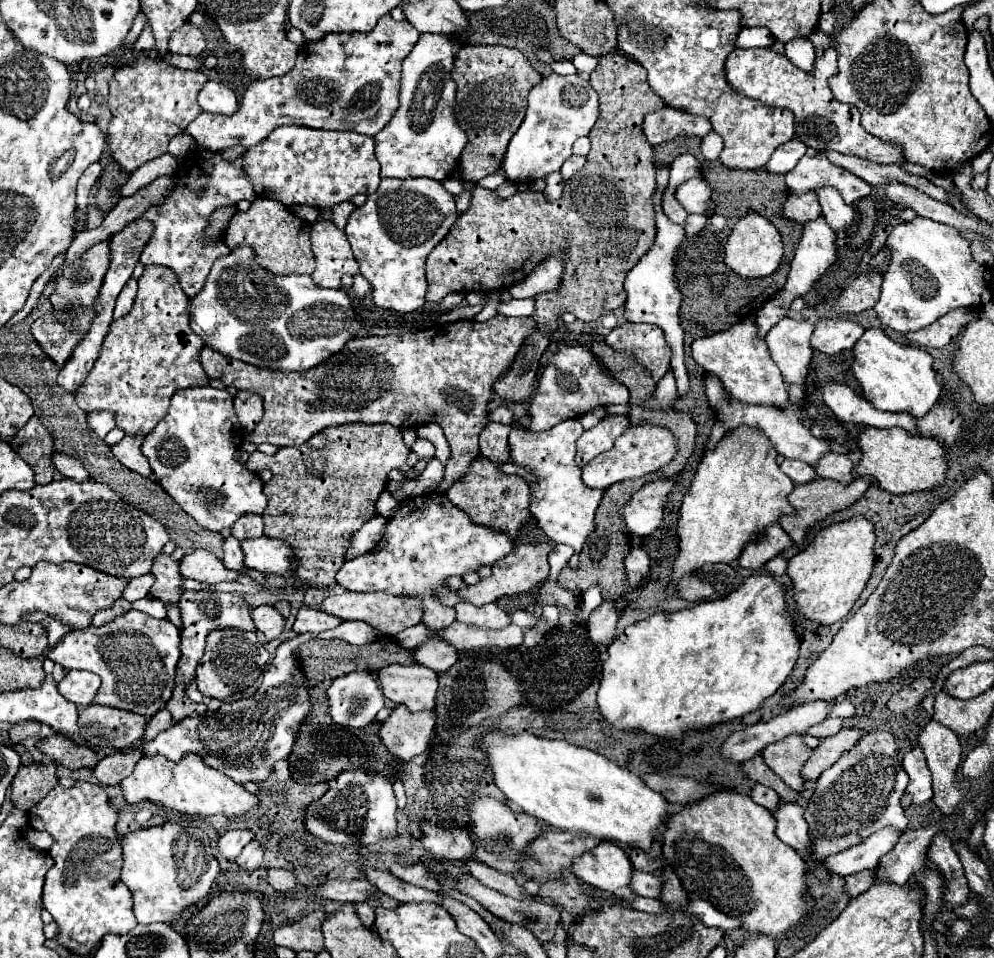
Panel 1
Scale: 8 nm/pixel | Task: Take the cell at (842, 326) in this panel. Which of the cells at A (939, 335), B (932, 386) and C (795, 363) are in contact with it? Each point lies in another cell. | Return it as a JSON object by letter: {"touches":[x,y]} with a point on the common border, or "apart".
{"A":"apart","B":{"touches":[859,340]},"C":{"touches":[811,336]}}

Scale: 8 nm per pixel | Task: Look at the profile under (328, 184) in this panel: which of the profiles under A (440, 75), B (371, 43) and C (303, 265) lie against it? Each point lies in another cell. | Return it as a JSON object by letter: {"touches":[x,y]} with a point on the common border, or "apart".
{"A":{"touches":[376,158]},"B":{"touches":[310,127]},"C":{"touches":[274,200]}}

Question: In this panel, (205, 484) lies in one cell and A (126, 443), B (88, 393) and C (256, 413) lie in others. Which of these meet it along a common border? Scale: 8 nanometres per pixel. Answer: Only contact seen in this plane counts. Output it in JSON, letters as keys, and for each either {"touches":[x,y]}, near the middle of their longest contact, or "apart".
{"A":{"touches":[146,458]},"B":{"touches":[170,403]},"C":{"touches":[237,418]}}

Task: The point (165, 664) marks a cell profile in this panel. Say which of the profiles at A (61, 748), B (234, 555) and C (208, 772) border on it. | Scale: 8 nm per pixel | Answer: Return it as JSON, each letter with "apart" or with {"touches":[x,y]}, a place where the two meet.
{"A":"apart","B":"apart","C":"apart"}

